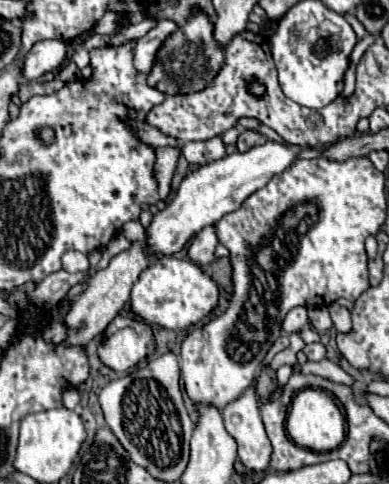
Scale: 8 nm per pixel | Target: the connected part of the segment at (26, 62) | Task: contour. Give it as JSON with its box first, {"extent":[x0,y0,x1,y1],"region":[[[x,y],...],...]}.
{"extent":[22,40,66,80],"region":[[[42,40],[22,56],[22,76],[36,80],[46,72],[62,66],[66,58],[66,44],[62,40]]]}

